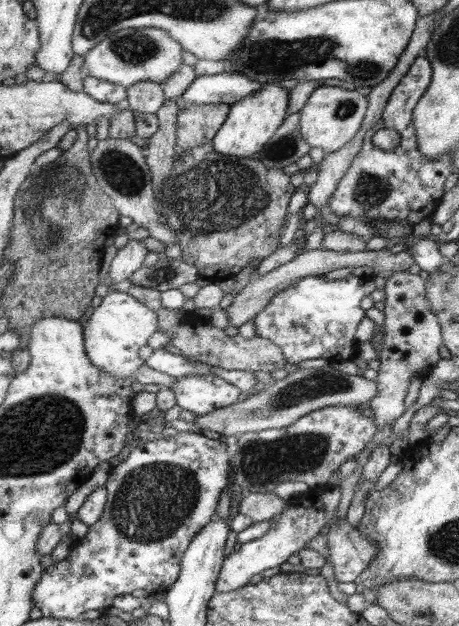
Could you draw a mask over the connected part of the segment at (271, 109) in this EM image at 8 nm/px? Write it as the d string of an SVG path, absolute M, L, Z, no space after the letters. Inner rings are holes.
M264 84L253 95L230 106L226 122L213 138L212 146L218 153L231 157L251 158L272 140L289 115L290 91L279 84Z

